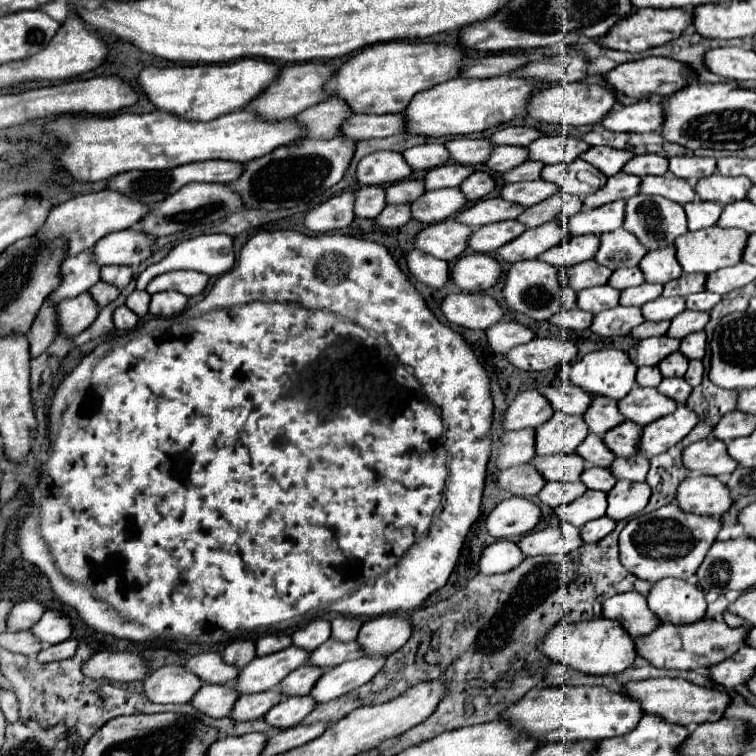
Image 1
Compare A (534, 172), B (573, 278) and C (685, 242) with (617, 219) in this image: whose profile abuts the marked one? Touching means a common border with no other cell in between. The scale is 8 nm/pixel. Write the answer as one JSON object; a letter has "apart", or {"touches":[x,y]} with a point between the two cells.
{"A":"apart","B":"apart","C":"apart"}

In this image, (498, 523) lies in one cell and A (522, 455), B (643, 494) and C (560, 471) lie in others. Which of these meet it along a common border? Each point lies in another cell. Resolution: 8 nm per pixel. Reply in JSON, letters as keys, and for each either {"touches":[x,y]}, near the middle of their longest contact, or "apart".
{"A":"apart","B":"apart","C":"apart"}

